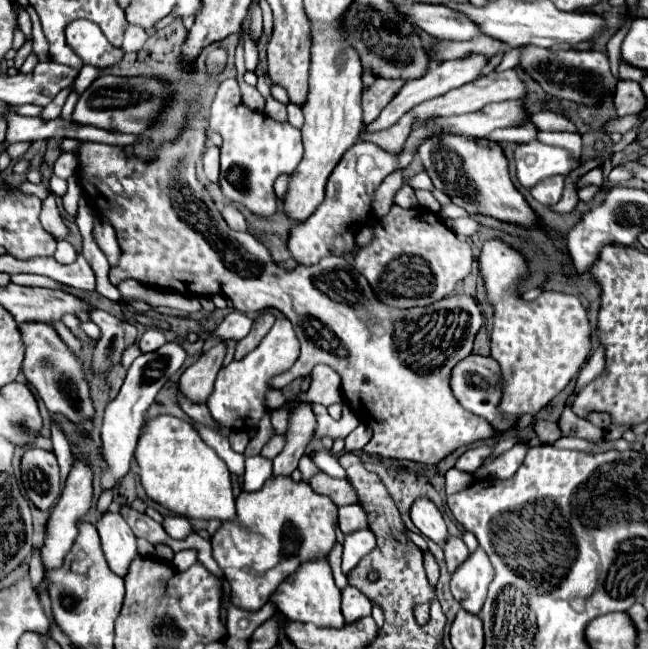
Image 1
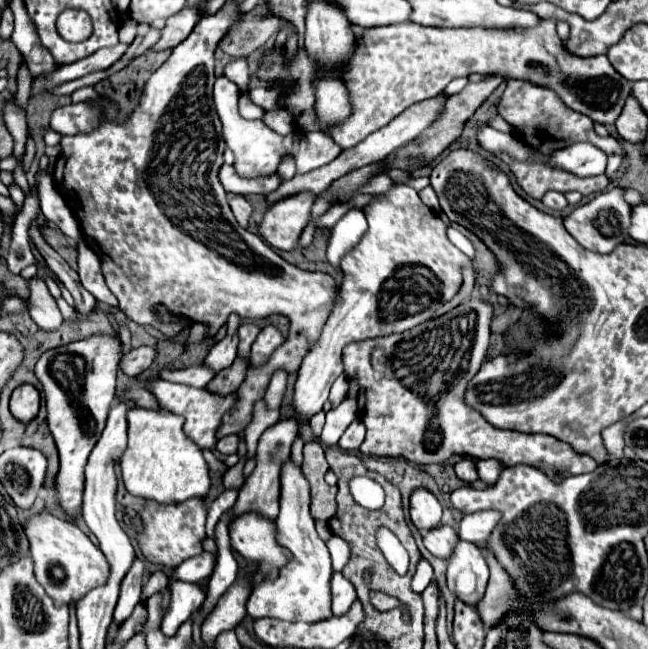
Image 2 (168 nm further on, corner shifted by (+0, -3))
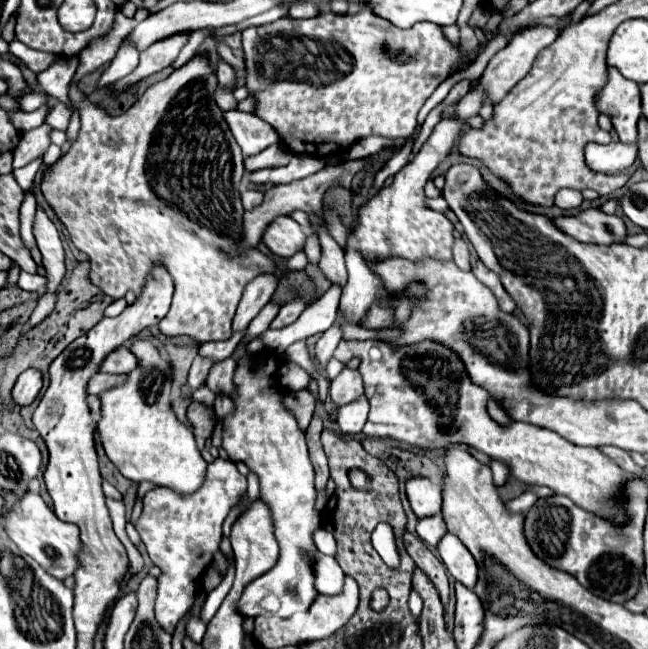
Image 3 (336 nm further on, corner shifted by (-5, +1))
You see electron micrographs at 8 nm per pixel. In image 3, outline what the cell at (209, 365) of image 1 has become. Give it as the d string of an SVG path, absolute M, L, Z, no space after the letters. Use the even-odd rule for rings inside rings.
M261 274L247 284L233 318L233 332L241 332L249 326L249 322L259 314L259 310L271 300L275 288L277 288L277 278L273 274Z

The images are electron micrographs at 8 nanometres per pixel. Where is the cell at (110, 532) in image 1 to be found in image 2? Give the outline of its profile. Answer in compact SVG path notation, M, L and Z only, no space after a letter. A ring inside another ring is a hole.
M140 558L134 560L134 566L130 568L130 574L126 574L126 578L122 580L122 590L120 590L120 600L116 604L116 610L114 610L114 622L118 626L122 626L134 606L140 602L140 592L142 592L142 574L144 574L144 562Z

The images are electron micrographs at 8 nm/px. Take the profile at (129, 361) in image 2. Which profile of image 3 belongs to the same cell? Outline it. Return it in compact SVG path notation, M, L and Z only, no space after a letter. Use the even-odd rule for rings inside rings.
M121 346L105 358L105 362L101 364L101 372L121 374L121 372L135 370L135 366L139 366L139 358L133 358L129 346Z

